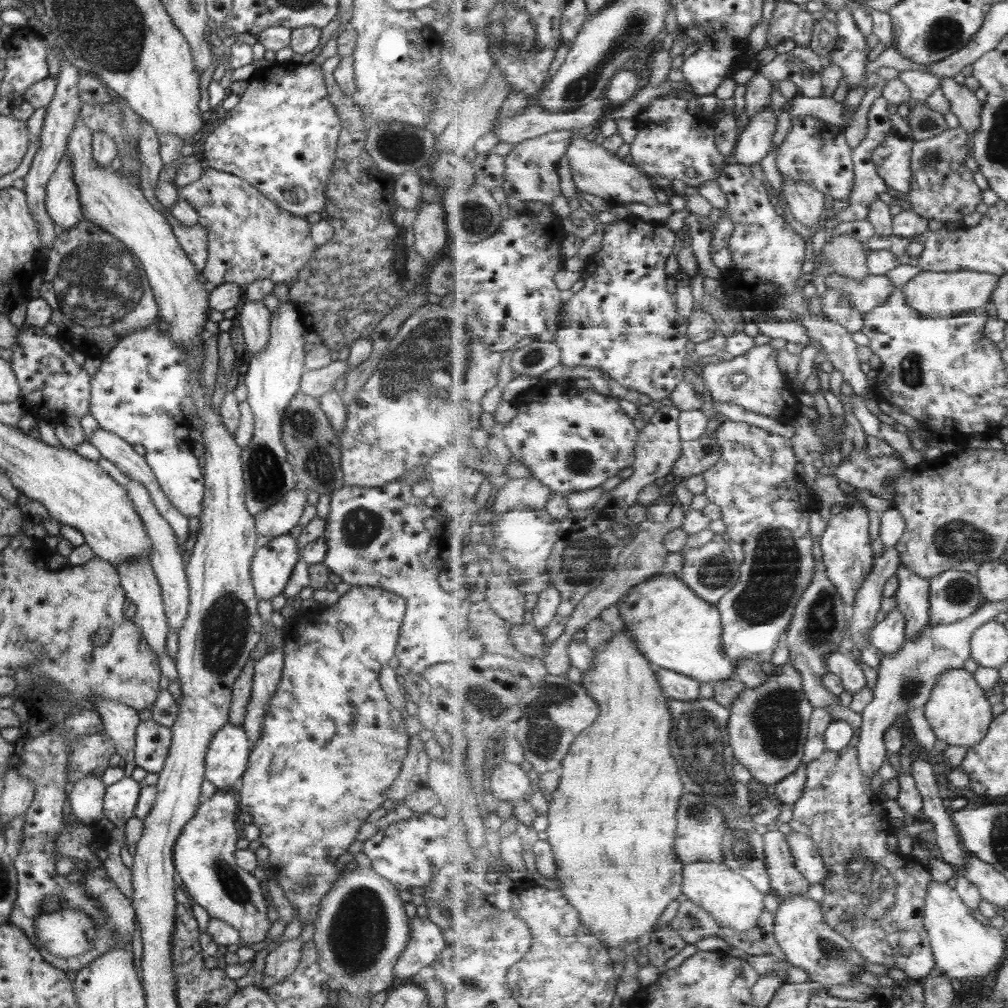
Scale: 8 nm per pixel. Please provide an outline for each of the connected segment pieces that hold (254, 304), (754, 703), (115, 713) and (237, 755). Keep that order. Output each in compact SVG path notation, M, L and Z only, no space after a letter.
M246 300L239 310L238 320L250 356L259 352L269 336L270 310L261 301Z
M788 662L773 668L767 680L757 688L744 688L738 693L730 707L729 742L736 762L742 762L751 771L752 776L764 785L776 785L786 776L793 775L803 766L806 742L810 731L810 720L814 714L814 706L807 698L801 673Z
M94 696L90 700L102 722L105 734L113 741L115 752L121 760L133 762L134 734L139 724L137 711L125 704L119 704Z
M227 721L211 735L204 756L204 780L211 782L215 789L231 790L240 780L250 753L248 736L240 726Z

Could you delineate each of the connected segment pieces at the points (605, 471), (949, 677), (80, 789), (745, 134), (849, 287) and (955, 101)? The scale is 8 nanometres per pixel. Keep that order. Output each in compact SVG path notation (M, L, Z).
M558 382L555 386L551 386L549 388L539 388L539 395L537 395L536 398L528 398L528 400L522 404L514 403L515 406L519 406L519 410L517 410L517 414L514 418L502 428L501 435L503 436L506 445L510 448L512 454L514 454L514 457L518 458L518 460L523 460L533 476L539 479L543 484L549 486L553 492L559 492L567 495L569 493L597 488L602 486L606 480L609 480L611 477L619 474L622 468L632 466L634 460L637 458L636 454L640 430L638 429L638 425L634 423L634 420L627 416L627 414L625 414L625 410L619 406L619 399L619 397L600 394L593 388L579 389L575 386L565 386L563 383Z
M951 669L937 681L929 702L924 706L925 716L936 738L951 746L977 746L987 736L992 720L991 704L979 686L974 673Z
M87 774L72 784L71 791L67 795L70 812L83 824L95 826L104 816L102 802L105 787L100 777L101 775Z
M767 106L761 114L755 114L750 118L748 125L740 134L732 161L746 167L750 164L759 164L771 150L775 130L777 116L773 114L771 106Z
M834 272L825 275L824 282L826 287L842 290L864 314L882 305L896 289L887 275L869 275L864 280L855 280Z
M953 78L941 82L944 96L950 101L951 112L958 118L960 125L971 134L981 126L984 100L981 92L971 91L967 86L957 84Z

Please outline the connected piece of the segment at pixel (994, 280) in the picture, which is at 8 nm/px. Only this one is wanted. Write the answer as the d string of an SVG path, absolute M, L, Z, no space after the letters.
M921 271L905 285L904 289L908 304L916 308L922 314L922 317L934 317L939 320L974 312L978 308L987 306L989 302L992 302L992 296L999 281L1000 276L988 272Z

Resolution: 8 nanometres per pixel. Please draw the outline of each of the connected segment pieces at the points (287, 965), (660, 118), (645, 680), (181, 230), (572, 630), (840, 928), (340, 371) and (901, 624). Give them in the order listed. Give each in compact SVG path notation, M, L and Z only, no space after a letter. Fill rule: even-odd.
M301 937L285 940L270 951L265 959L263 966L263 976L273 976L277 983L293 974L299 955L301 954Z
M673 93L642 109L634 119L638 133L629 144L629 155L651 180L664 177L671 182L679 180L698 188L708 180L718 181L731 161L717 148L711 122L687 112L687 99L686 95ZM687 168L692 168L696 176L687 176Z
M620 621L614 637L594 651L595 664L585 671L581 683L598 701L602 712L589 730L574 740L569 754L563 759L559 788L550 796L550 825L546 834L554 850L559 890L578 909L583 924L608 947L630 951L639 936L652 934L665 908L683 893L686 865L678 855L676 839L678 808L688 790L672 752L675 722L668 696L654 666L643 656L635 637L625 628L625 622Z
M170 216L166 220L170 220L172 224L171 230L178 245L184 250L193 268L200 273L208 255L205 229L199 224L182 226Z
M681 505L674 506L666 522L659 523L647 520L639 526L635 539L631 544L627 544L627 548L625 548L621 556L619 556L617 568L613 568L611 572L608 572L605 575L603 584L601 584L599 588L591 590L591 592L581 600L581 603L575 607L567 626L565 626L565 630L563 630L563 634L549 646L547 650L548 655L545 656L544 659L542 658L549 674L551 674L551 672L557 672L557 662L559 662L559 660L569 660L568 645L576 632L584 630L590 623L590 620L599 618L605 608L609 608L609 606L613 605L617 606L617 603L627 596L627 594L631 593L631 589L635 586L651 580L656 574L665 572L665 562L669 555L667 548L665 548L665 539L667 539L667 535L673 532L673 530L682 529L685 518L686 508Z
M847 746L839 752L826 751L806 765L807 782L803 796L792 810L794 820L810 829L831 874L822 884L825 896L820 900L826 923L851 941L853 948L869 962L902 970L907 980L924 980L937 972L930 933L925 925L927 889L935 882L935 872L911 854L889 852L887 840L893 832L890 817L883 813L882 802L871 788L871 782L859 764L858 747Z
M336 360L319 370L303 370L300 376L300 388L303 394L319 399L328 390L333 388L333 383L338 376L346 376L350 368L347 361Z
M898 606L889 611L871 632L872 646L885 656L901 652L906 647L906 639L906 618Z

